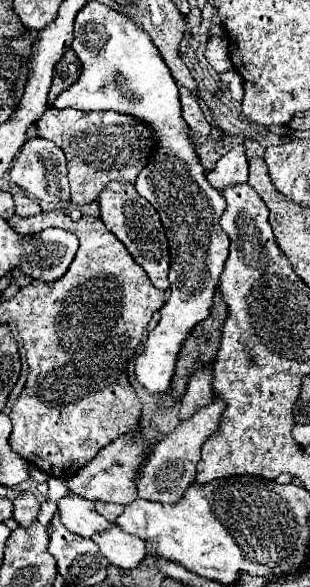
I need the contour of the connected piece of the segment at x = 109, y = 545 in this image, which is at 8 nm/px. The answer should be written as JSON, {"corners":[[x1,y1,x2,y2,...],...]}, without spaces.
{"corners":[[115,525,111,531,105,531,93,539,101,553,109,559,111,565,119,569,135,569,147,555,147,543,135,535,127,535]]}

